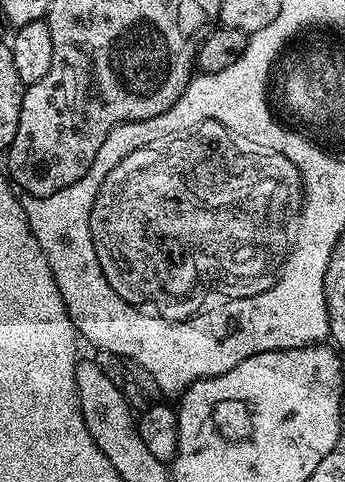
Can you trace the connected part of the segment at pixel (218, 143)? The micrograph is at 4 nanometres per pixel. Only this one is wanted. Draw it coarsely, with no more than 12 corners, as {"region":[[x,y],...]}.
{"region":[[209,119],[90,214],[120,297],[189,319],[288,254],[288,157]]}

